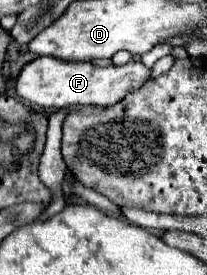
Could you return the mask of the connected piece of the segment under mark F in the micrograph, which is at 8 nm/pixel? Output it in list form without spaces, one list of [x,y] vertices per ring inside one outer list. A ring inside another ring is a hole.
[[[36,58],[28,62],[18,78],[16,78],[16,94],[40,108],[64,108],[72,104],[92,104],[92,106],[112,106],[120,102],[128,90],[140,88],[146,78],[150,76],[150,70],[142,62],[128,62],[124,66],[98,66],[92,62],[60,62],[58,58]]]

